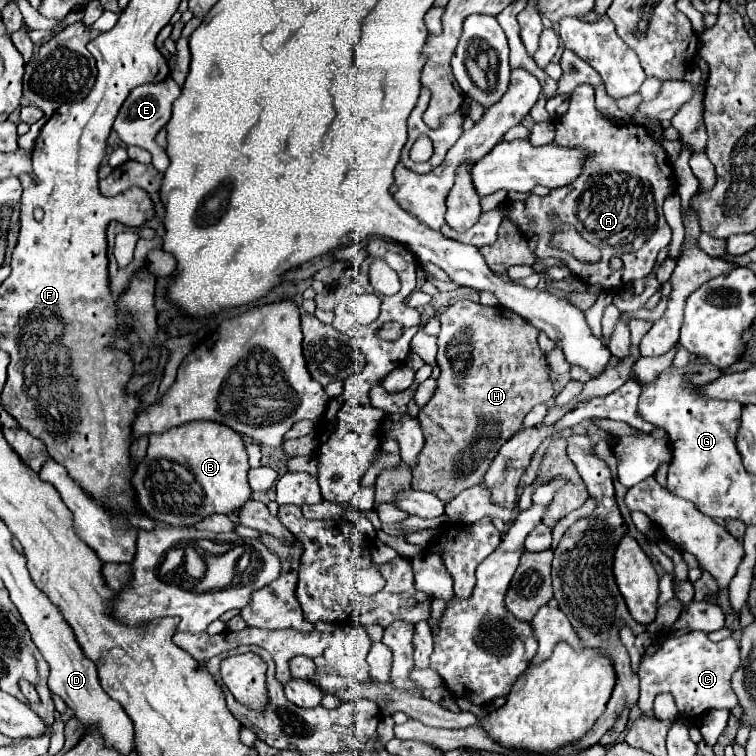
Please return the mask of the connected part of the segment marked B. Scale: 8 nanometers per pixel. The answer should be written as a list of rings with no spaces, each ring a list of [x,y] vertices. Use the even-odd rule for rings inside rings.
[[[189,422],[149,438],[147,456],[137,466],[131,486],[147,518],[169,526],[195,526],[211,514],[237,514],[251,500],[247,470],[247,452],[237,432],[217,422]]]

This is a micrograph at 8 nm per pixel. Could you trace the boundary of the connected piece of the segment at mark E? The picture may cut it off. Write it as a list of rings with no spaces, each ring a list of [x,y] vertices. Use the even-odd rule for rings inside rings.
[[[167,78],[165,82],[159,82],[159,84],[137,86],[127,96],[127,100],[121,106],[121,110],[119,110],[117,118],[115,118],[115,124],[113,124],[113,130],[117,132],[117,136],[127,146],[139,146],[139,148],[143,148],[143,150],[147,150],[151,154],[151,158],[153,158],[151,164],[157,170],[165,170],[169,166],[169,158],[167,158],[165,150],[155,142],[155,136],[167,124],[167,120],[171,118],[171,106],[173,106],[173,102],[175,102],[175,98],[179,94],[181,94],[181,88],[171,78]]]

